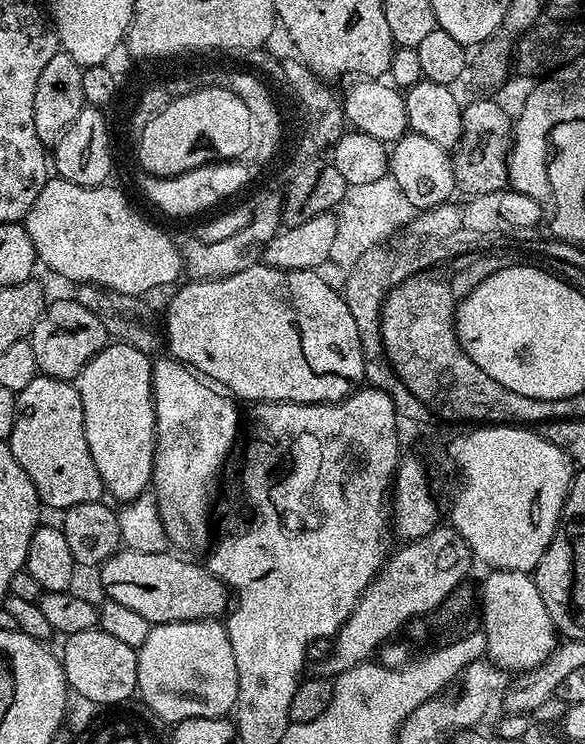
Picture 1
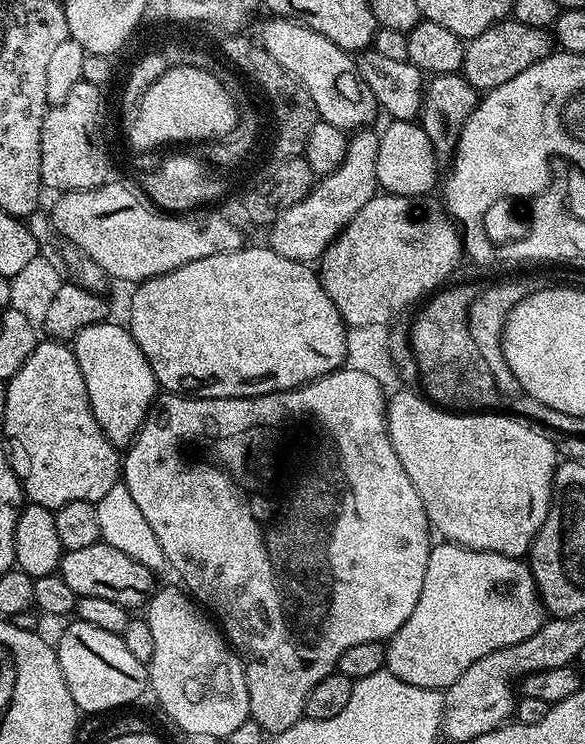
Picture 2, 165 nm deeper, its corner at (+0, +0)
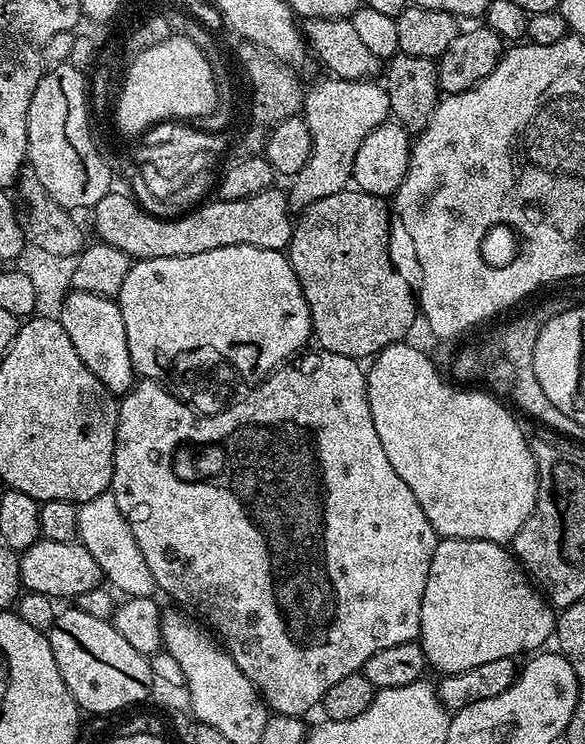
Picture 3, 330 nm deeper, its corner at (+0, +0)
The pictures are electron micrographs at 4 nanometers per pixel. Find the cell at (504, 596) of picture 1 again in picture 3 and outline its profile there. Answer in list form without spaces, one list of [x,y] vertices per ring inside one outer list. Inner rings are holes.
[[[437,539],[434,558],[430,562],[430,574],[426,578],[426,590],[422,594],[422,614],[420,615],[420,634],[418,642],[423,646],[429,665],[437,668],[437,673],[451,674],[462,670],[474,670],[474,666],[483,666],[485,662],[495,662],[497,658],[520,658],[523,652],[535,653],[543,649],[547,640],[553,639],[556,631],[557,613],[551,603],[538,591],[527,572],[524,571],[519,560],[505,545],[495,544],[489,540],[449,540]]]

